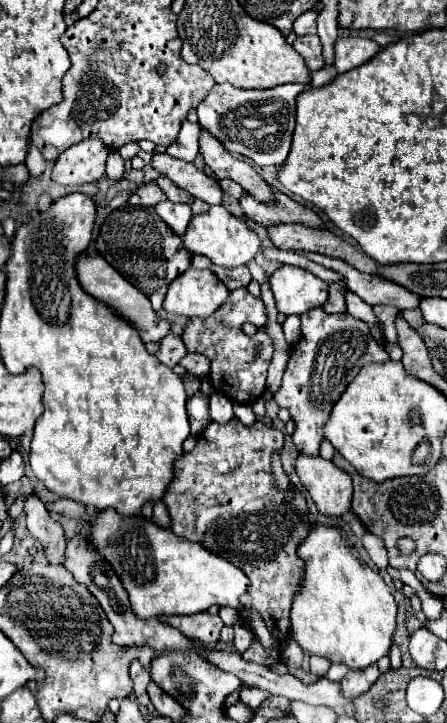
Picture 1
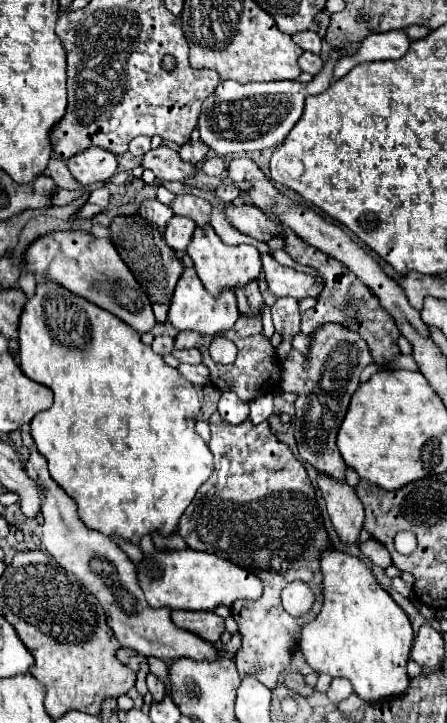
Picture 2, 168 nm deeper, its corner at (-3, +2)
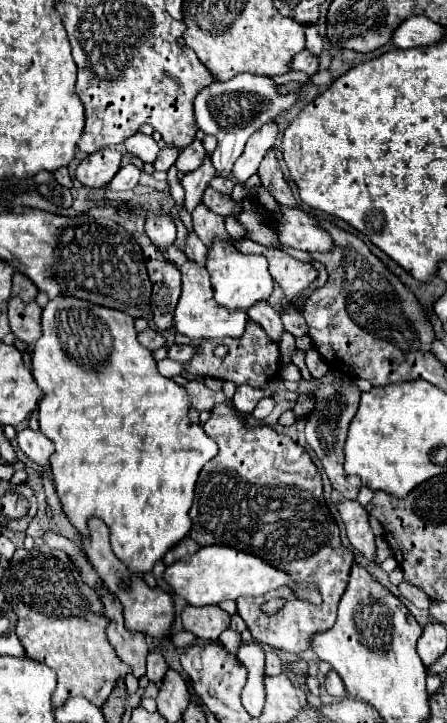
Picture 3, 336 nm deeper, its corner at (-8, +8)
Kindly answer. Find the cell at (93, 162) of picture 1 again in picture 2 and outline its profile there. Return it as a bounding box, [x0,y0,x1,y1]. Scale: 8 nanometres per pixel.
[68,148,118,186]

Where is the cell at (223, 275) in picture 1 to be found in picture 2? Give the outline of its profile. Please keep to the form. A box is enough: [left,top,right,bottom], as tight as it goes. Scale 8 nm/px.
[236,280,264,314]

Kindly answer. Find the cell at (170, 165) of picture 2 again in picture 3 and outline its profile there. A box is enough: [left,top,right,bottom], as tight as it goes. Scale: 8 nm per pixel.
[123,132,159,162]

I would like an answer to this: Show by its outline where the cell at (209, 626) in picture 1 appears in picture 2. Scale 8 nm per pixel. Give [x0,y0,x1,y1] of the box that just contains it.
[172,612,224,642]

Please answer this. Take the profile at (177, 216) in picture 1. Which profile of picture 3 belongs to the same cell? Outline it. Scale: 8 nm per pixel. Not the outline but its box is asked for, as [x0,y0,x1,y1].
[185,232,207,266]

